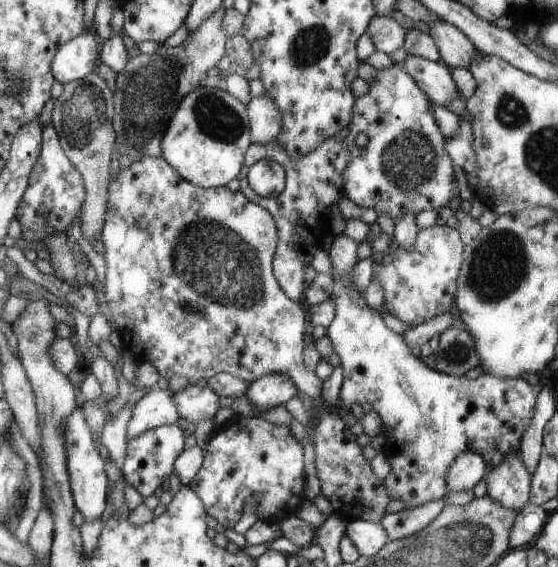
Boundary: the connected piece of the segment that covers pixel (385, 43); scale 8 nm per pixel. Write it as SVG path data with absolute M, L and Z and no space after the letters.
M376 17L370 20L365 33L368 34L374 50L389 54L401 46L406 32L394 19L388 17Z

